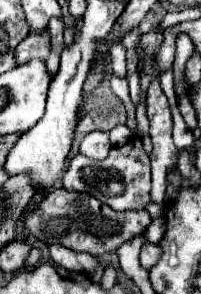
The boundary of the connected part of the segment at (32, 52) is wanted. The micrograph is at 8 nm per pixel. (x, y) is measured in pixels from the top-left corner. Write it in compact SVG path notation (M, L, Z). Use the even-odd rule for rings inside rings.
M48 29L40 37L28 35L18 47L16 47L16 63L26 63L30 59L46 59L50 53L50 33Z

